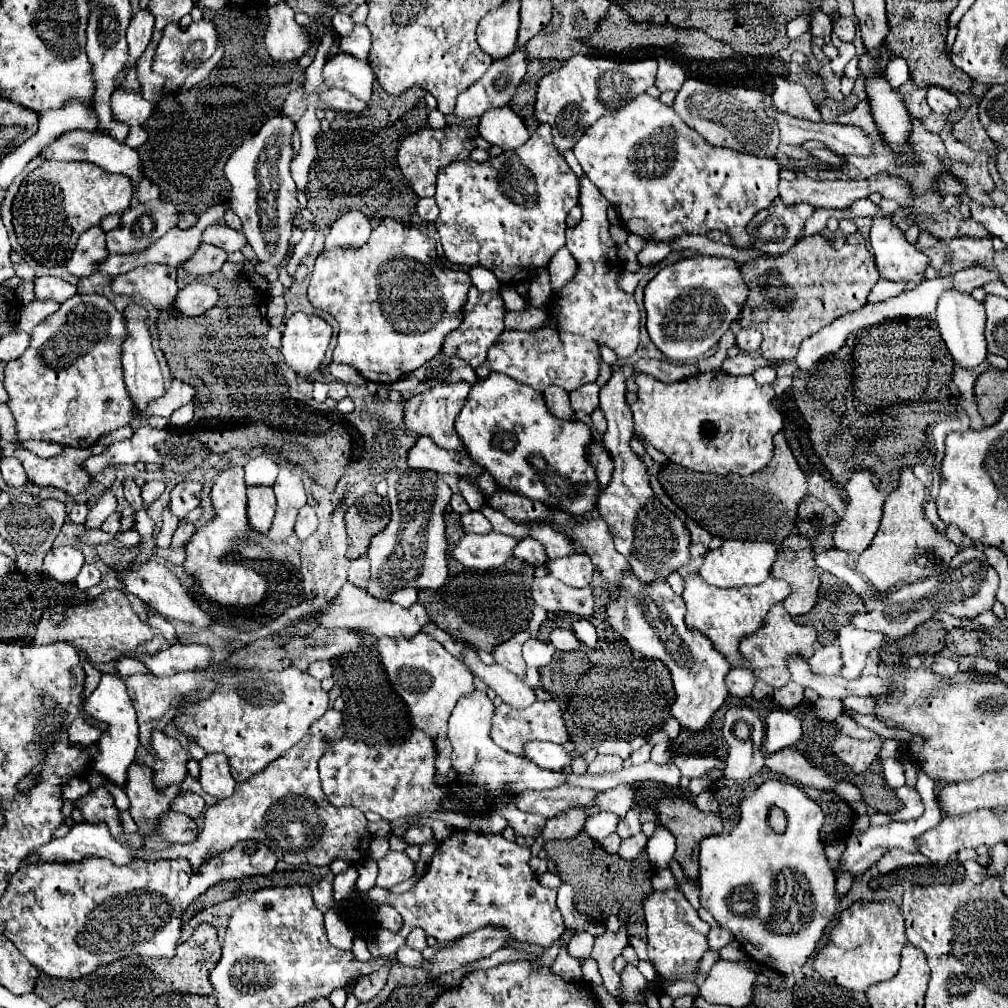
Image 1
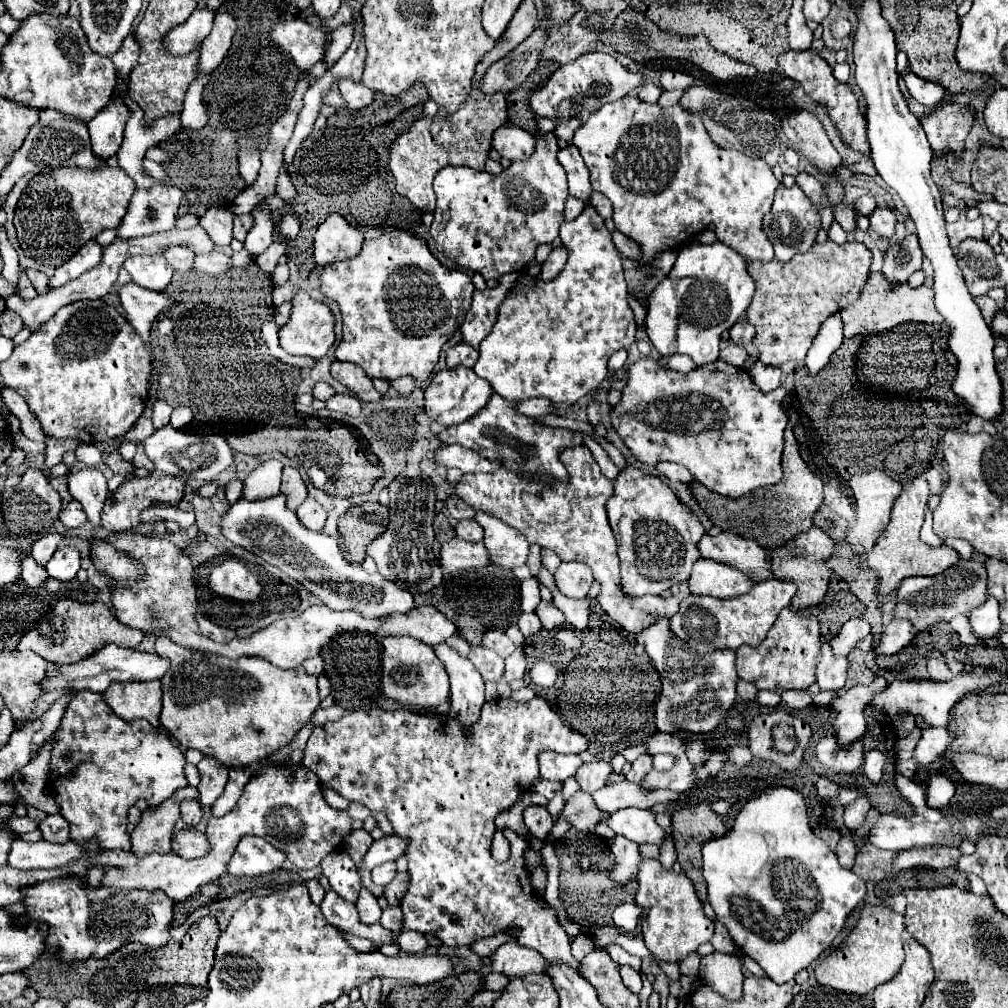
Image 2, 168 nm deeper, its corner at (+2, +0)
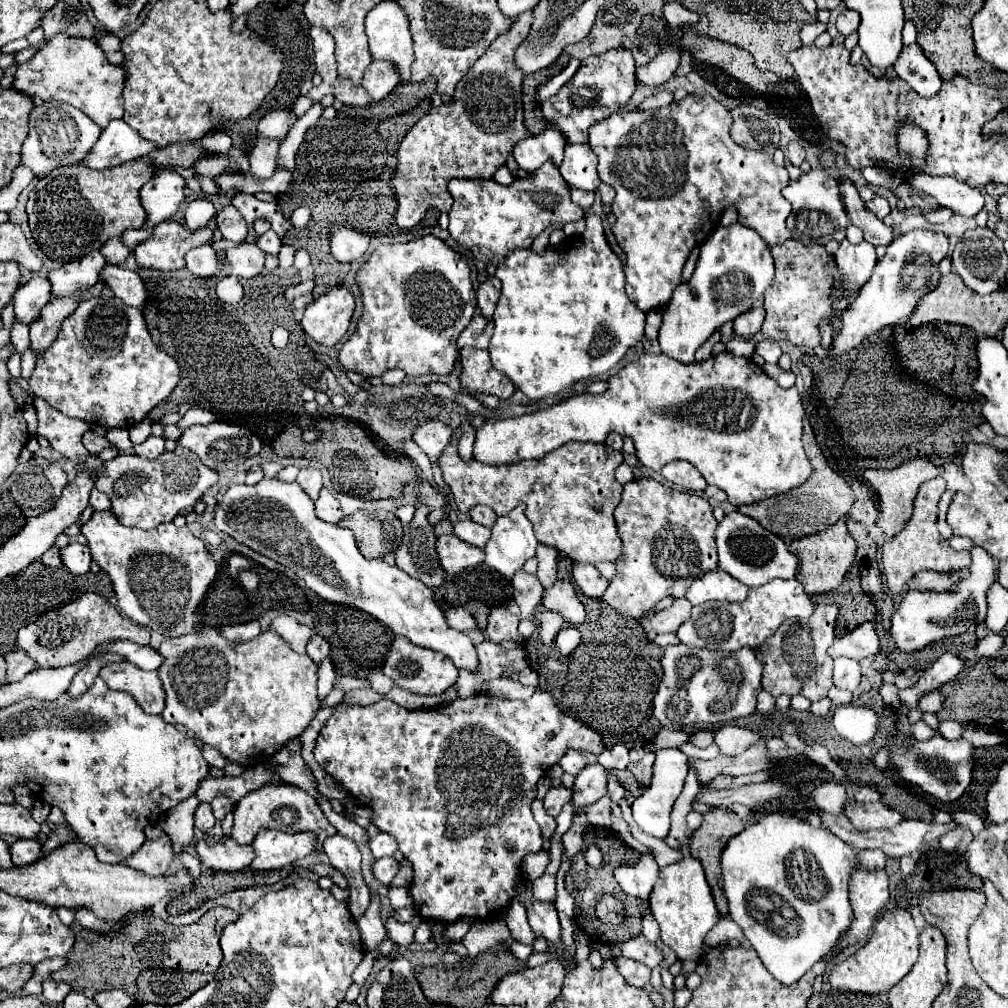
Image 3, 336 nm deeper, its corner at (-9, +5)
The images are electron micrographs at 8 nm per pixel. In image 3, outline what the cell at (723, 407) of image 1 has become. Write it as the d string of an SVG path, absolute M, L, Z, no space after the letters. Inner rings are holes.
M724 351L702 363L686 365L670 359L664 353L646 353L640 359L628 363L620 373L612 375L608 385L610 389L602 395L584 393L530 415L486 421L476 431L474 459L486 465L510 465L524 459L542 459L546 453L568 441L604 443L608 433L616 431L622 437L632 437L636 445L636 457L642 465L660 471L670 461L690 461L698 467L708 485L716 485L726 491L732 505L748 505L778 493L786 493L794 487L800 487L812 471L800 441L804 407L798 389L778 387L776 381L772 381L748 357L736 357Z

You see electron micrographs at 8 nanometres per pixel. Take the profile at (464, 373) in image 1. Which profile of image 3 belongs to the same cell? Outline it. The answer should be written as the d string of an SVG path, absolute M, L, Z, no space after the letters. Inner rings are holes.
M474 315L472 323L460 333L458 349L464 349L464 347L488 349L488 343L490 343L490 337L492 337L492 329L494 329L494 325L488 323L482 315Z

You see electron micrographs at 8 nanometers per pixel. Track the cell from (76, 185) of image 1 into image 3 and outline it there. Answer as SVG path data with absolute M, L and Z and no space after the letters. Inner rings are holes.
M176 143L172 147L154 151L148 157L140 157L104 171L78 163L48 173L36 181L26 205L34 241L44 255L56 263L70 263L90 251L100 249L110 237L120 237L126 229L142 227L146 213L140 205L138 193L140 187L153 176L155 167L192 167L202 153L204 149L196 147L196 143Z

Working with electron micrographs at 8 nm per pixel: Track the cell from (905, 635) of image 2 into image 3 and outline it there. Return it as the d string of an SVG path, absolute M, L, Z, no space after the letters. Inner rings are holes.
M974 545L970 549L972 553L972 565L970 565L970 575L960 581L960 585L954 591L946 593L932 593L932 591L914 591L910 589L898 611L892 615L892 627L890 635L896 643L896 649L904 653L918 651L926 647L932 641L952 637L966 633L972 623L982 623L986 617L986 591L994 581L994 559L984 551L982 547Z

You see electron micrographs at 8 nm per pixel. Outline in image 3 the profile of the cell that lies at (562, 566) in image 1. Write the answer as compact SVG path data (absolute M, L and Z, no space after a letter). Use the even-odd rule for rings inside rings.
M574 563L572 567L572 577L576 579L580 591L586 597L598 599L602 597L602 593L608 587L608 579L600 575L600 571L594 565L586 565L586 563Z

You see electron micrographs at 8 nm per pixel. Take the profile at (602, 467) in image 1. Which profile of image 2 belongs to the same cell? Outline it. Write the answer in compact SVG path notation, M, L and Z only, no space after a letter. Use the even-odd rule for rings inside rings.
M587 446L565 448L559 452L559 460L569 472L567 482L551 478L547 484L539 484L539 474L519 474L507 468L499 468L491 474L463 474L463 478L453 486L453 494L473 506L475 510L497 516L505 524L517 528L525 534L529 544L539 544L541 548L553 548L553 552L563 562L583 562L593 570L595 580L601 584L599 602L603 610L619 622L627 632L641 634L645 628L655 624L659 618L671 618L679 610L679 600L669 596L643 596L629 598L619 586L619 560L613 530L607 522L605 502L613 496L613 482L607 480L591 450Z

